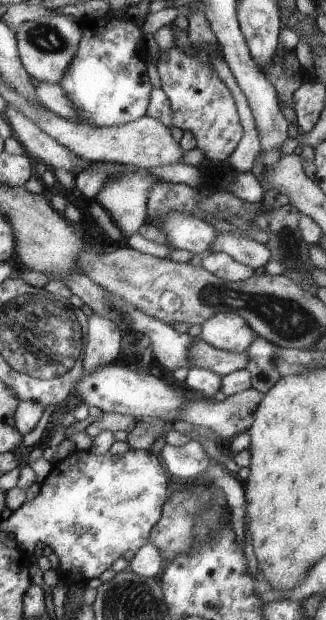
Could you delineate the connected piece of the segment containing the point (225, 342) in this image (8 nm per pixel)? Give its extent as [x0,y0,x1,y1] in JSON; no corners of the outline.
[201,312,256,353]

